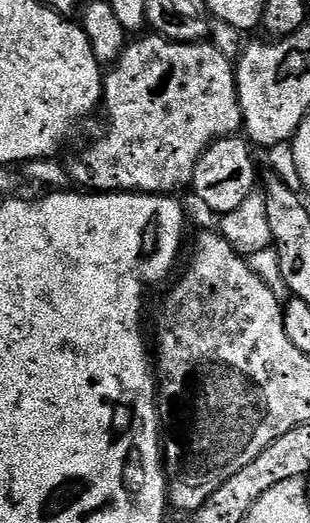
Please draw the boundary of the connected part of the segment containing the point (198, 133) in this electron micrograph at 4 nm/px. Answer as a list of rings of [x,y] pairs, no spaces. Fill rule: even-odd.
[[[141,35],[134,43],[126,44],[124,51],[116,65],[112,66],[103,77],[103,110],[109,116],[109,130],[105,137],[101,137],[85,154],[81,161],[85,164],[85,173],[93,180],[92,188],[97,191],[124,191],[127,193],[151,193],[154,195],[173,195],[176,189],[188,190],[193,183],[195,167],[199,159],[212,145],[223,140],[224,137],[232,137],[240,134],[243,129],[241,116],[241,101],[237,98],[237,75],[234,62],[229,62],[229,57],[221,49],[216,49],[210,43],[186,43],[183,41],[168,41],[160,35]]]

